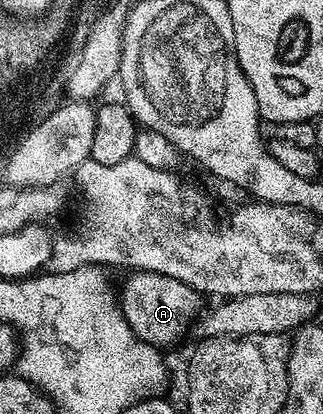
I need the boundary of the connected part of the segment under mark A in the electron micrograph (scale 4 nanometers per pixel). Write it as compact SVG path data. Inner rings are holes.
M149 270L132 271L119 288L119 305L132 332L138 339L158 348L179 339L192 327L203 308L202 295L181 280Z

